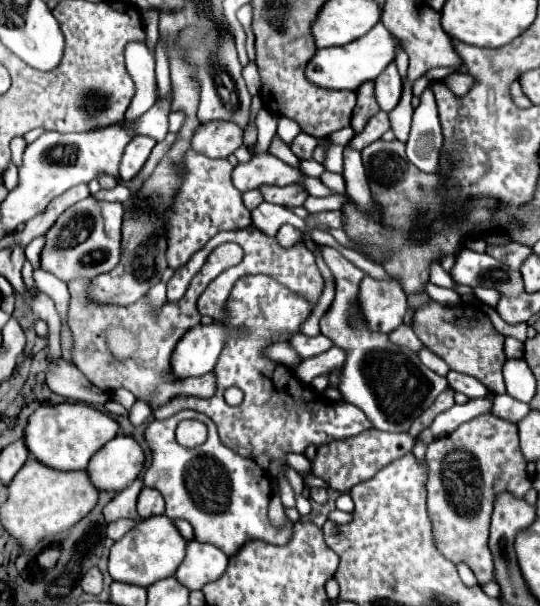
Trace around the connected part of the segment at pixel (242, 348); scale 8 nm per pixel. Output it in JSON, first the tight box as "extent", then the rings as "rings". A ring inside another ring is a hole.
{"extent":[155,275,371,463],"rings":[[[255,275],[255,277],[241,277],[229,297],[229,317],[223,321],[225,327],[247,327],[247,335],[233,335],[225,345],[221,359],[217,361],[213,373],[217,375],[217,393],[211,399],[199,397],[177,397],[155,409],[155,419],[167,419],[183,409],[201,411],[213,419],[219,429],[219,437],[223,445],[237,453],[247,453],[249,457],[257,457],[259,453],[267,451],[271,459],[281,459],[285,463],[285,453],[305,453],[307,445],[323,445],[333,439],[353,437],[359,435],[363,429],[369,429],[371,423],[365,413],[351,403],[333,403],[325,401],[317,395],[309,385],[301,385],[295,375],[279,365],[269,361],[261,355],[261,349],[269,345],[271,335],[283,331],[297,333],[299,325],[309,317],[311,305],[279,285],[277,281],[269,281],[269,277]],[[227,387],[239,387],[245,397],[237,407],[225,403],[223,393]]]}

